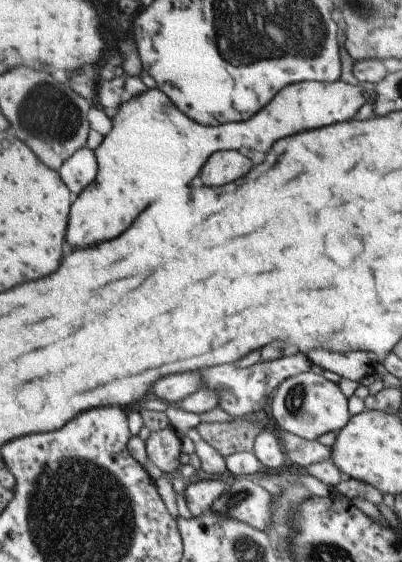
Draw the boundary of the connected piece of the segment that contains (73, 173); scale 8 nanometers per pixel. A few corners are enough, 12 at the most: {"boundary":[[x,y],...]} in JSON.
{"boundary":[[86,146],[59,173],[75,197],[96,180],[99,164]]}

